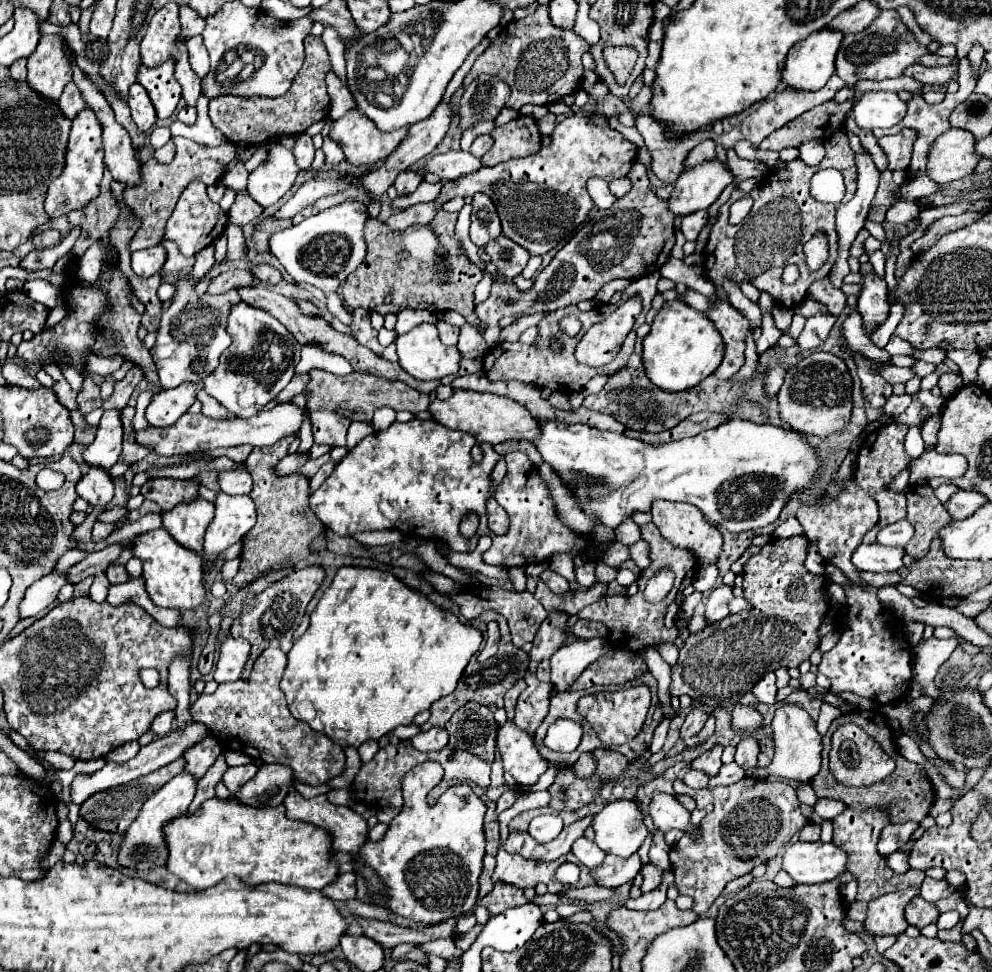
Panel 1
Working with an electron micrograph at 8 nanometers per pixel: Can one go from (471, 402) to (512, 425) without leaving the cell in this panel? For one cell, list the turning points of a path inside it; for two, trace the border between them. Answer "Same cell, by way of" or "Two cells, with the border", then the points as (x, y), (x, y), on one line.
Same cell, by way of (489, 418)

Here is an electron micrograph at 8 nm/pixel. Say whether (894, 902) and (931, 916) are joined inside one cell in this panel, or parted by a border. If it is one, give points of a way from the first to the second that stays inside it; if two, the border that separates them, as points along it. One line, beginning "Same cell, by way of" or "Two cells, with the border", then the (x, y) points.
Two cells, with the border (909, 925), (909, 923), (906, 922), (904, 916), (906, 906), (917, 895), (920, 894)

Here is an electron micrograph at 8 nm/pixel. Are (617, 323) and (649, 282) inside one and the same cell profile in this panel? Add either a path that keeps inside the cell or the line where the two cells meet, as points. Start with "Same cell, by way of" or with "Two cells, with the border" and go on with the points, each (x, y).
Two cells, with the border (622, 301), (630, 299), (633, 296), (639, 296), (643, 300), (643, 311), (641, 311), (641, 314), (638, 316), (638, 319), (634, 324), (634, 328)

